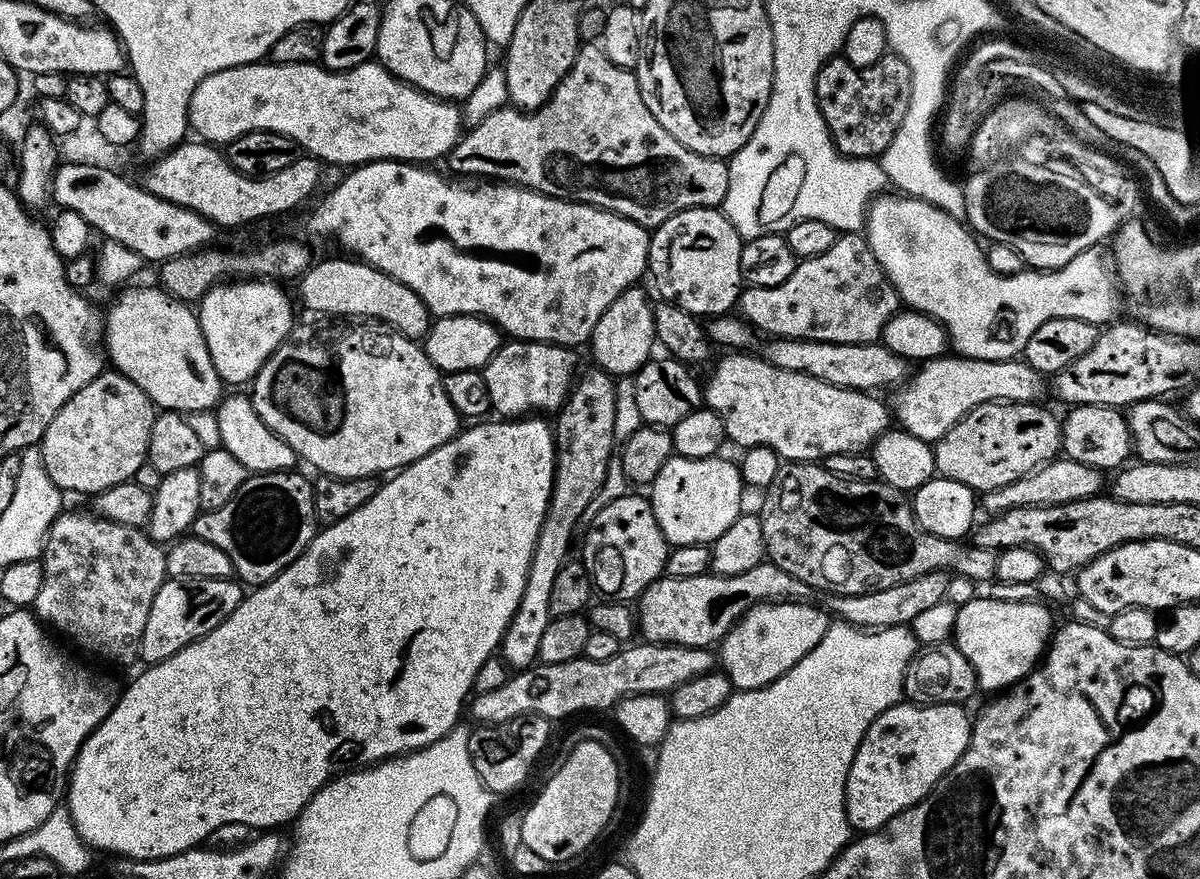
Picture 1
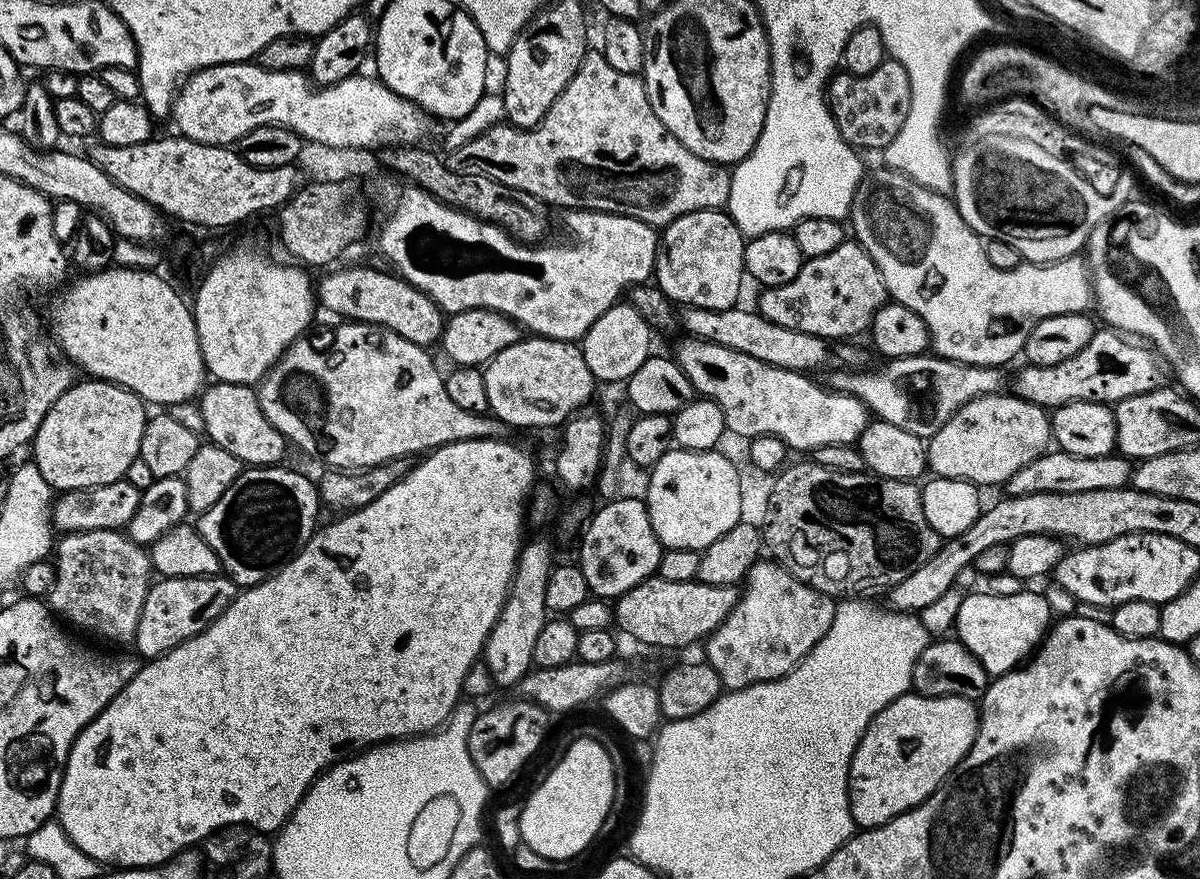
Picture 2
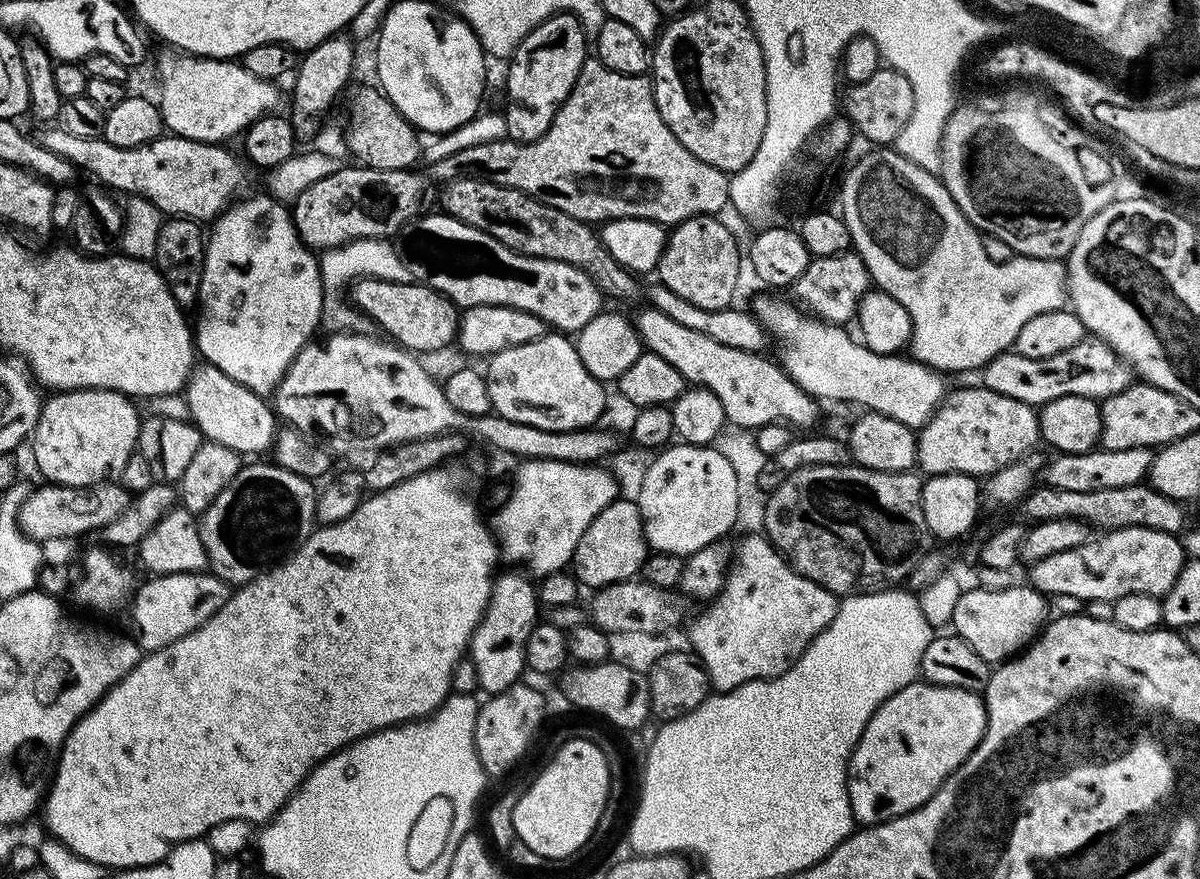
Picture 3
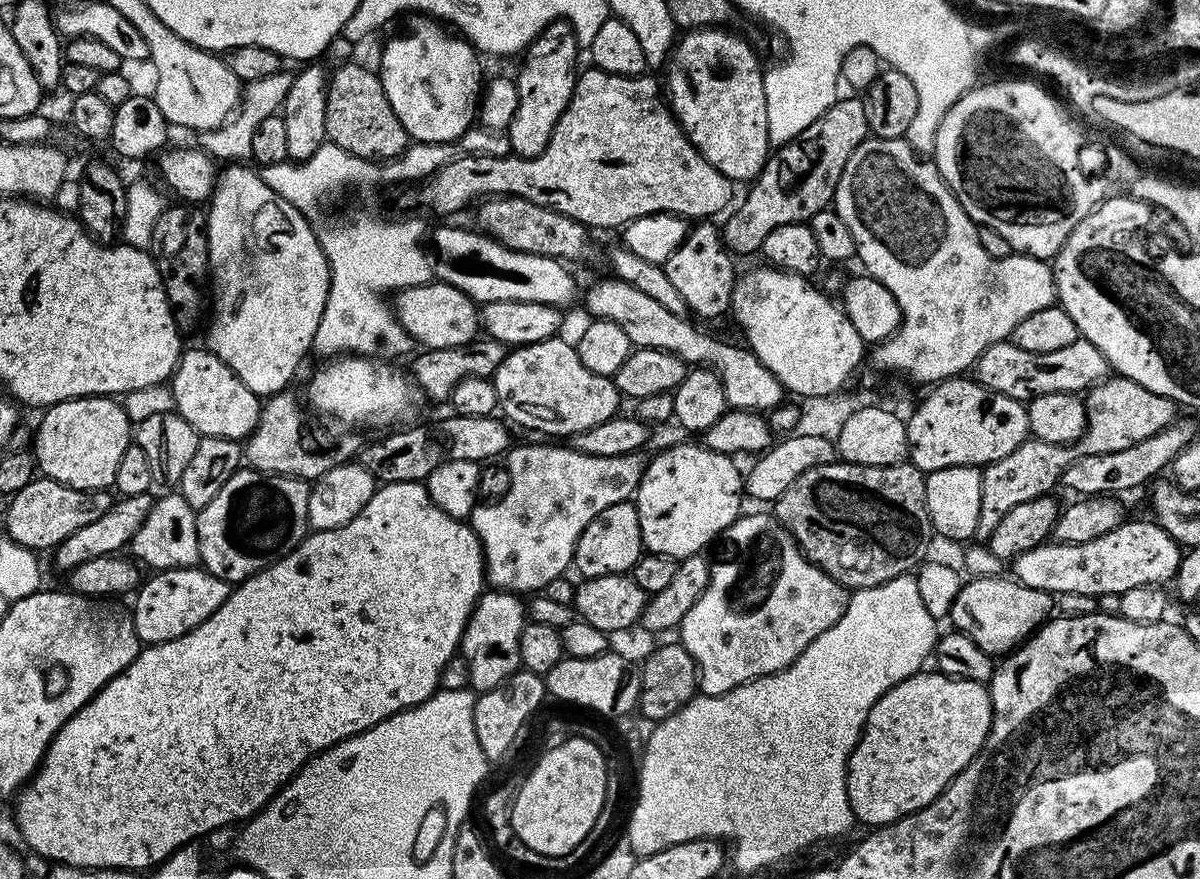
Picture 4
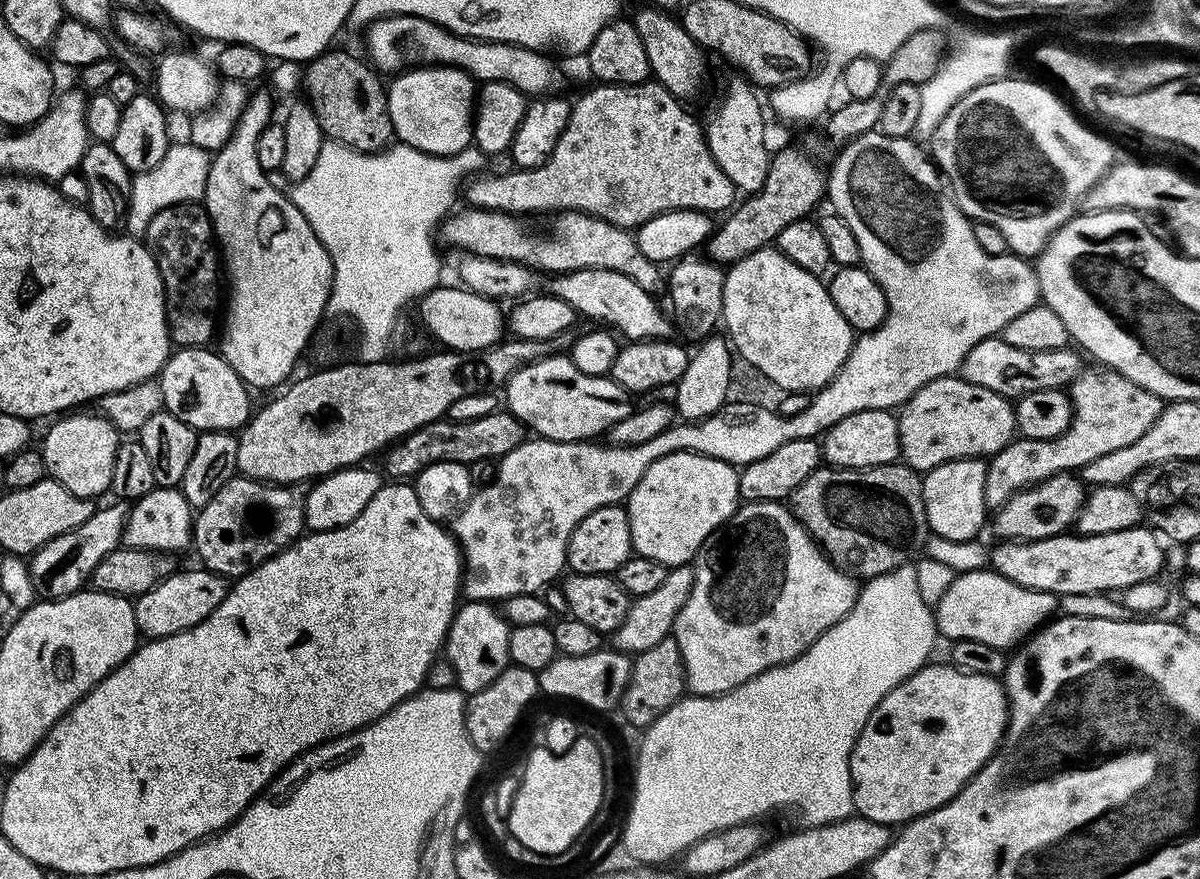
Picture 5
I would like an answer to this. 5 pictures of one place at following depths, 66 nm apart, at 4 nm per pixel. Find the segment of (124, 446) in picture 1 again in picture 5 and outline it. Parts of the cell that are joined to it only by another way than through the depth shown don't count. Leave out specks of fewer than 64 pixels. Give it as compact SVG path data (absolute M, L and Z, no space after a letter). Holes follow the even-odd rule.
M84 410L61 415L49 424L52 425L44 436L44 444L39 445L40 453L44 455L45 473L66 486L70 494L83 500L92 500L103 492L107 493L112 487L114 458L122 443L121 433L117 432L105 416L87 416ZM76 414L77 416L72 416Z

